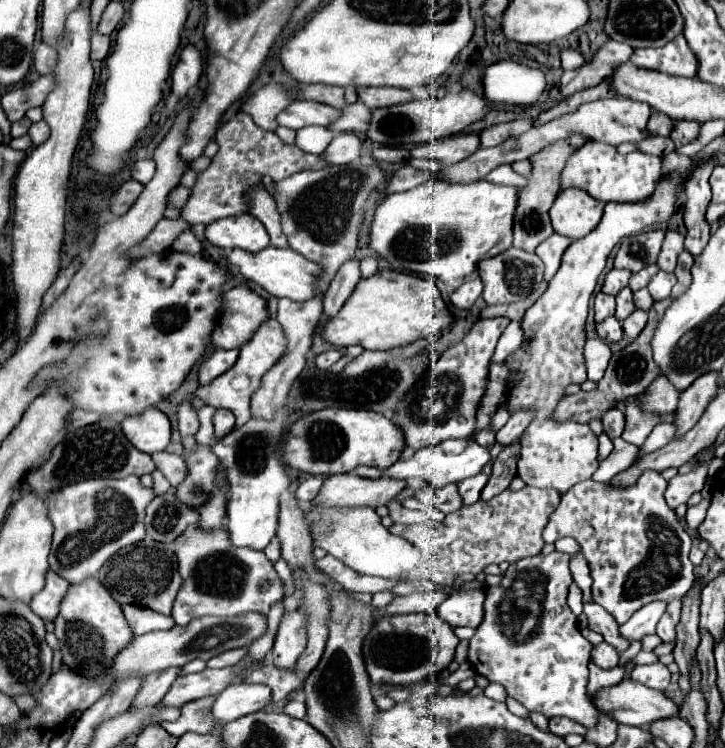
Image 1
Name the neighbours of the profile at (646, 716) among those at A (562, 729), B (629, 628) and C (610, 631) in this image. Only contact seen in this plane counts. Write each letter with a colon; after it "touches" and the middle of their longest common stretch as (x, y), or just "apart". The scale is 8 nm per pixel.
A: apart
B: apart
C: apart

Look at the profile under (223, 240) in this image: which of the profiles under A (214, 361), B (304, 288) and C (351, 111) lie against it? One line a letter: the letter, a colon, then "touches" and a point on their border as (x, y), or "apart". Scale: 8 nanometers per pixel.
A: apart
B: touches (246, 251)
C: apart

